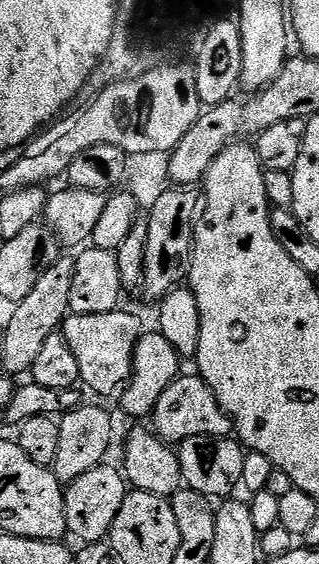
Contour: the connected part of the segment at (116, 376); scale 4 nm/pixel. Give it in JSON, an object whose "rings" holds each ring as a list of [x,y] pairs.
{"rings":[[[117,310],[106,314],[68,315],[62,325],[66,346],[78,361],[80,384],[100,396],[119,393],[132,378],[132,359],[142,335],[140,320],[132,312]]]}

